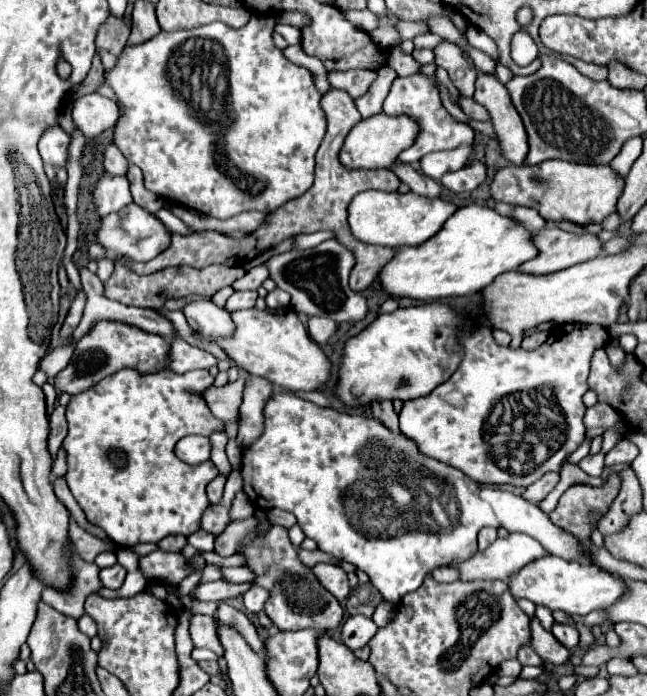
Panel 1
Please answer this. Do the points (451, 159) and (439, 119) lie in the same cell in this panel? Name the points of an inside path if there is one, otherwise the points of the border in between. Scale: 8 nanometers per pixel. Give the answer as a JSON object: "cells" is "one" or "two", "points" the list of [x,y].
{"cells":"two","points":[[419,162],[426,154],[429,154],[430,152],[453,150],[454,148],[459,148],[463,145],[474,145]]}

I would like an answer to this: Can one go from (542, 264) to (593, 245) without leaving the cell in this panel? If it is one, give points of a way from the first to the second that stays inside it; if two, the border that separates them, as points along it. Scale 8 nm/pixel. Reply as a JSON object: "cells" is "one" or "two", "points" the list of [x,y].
{"cells":"one","points":[[578,255]]}

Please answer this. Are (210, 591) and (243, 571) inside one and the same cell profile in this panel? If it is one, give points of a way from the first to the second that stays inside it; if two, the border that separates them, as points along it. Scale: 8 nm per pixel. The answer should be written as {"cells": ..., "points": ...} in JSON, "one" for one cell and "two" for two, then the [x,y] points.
{"cells":"two","points":[[223,579],[228,580],[228,582],[249,582],[252,584]]}

